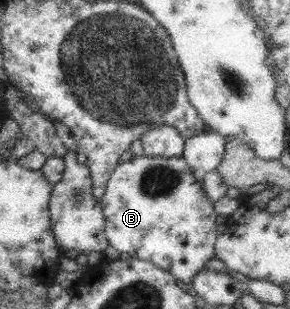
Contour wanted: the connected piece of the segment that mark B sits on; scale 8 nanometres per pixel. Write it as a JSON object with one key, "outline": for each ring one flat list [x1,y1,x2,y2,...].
{"outline":[[148,155,133,156,127,161,120,161,116,168,113,170,111,177,108,180,108,184,105,188,104,197,102,197,102,212,106,219,105,234,110,245,112,245,119,253,126,252,131,257,150,261,154,265,159,266,164,270,168,270,170,274,174,275,176,279,180,281,183,286,191,288,192,279,196,273,202,269,207,268,208,262,215,256,215,242,218,232,216,231,216,217,217,214,214,211,213,203,210,202,208,196,204,193,202,185,197,182,197,173,194,172,191,166,184,160,182,156,176,157,149,157]]}

